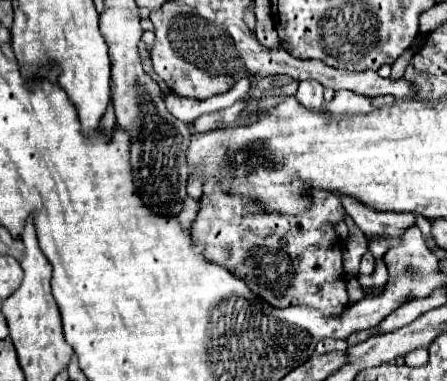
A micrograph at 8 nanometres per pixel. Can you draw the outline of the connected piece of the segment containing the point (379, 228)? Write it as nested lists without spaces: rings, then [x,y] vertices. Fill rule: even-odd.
[[[343,199],[341,203],[355,221],[355,225],[363,231],[363,235],[371,239],[397,239],[403,237],[403,233],[415,225],[413,213],[381,213],[371,211],[369,207],[363,207],[363,203],[355,203],[353,199]]]

